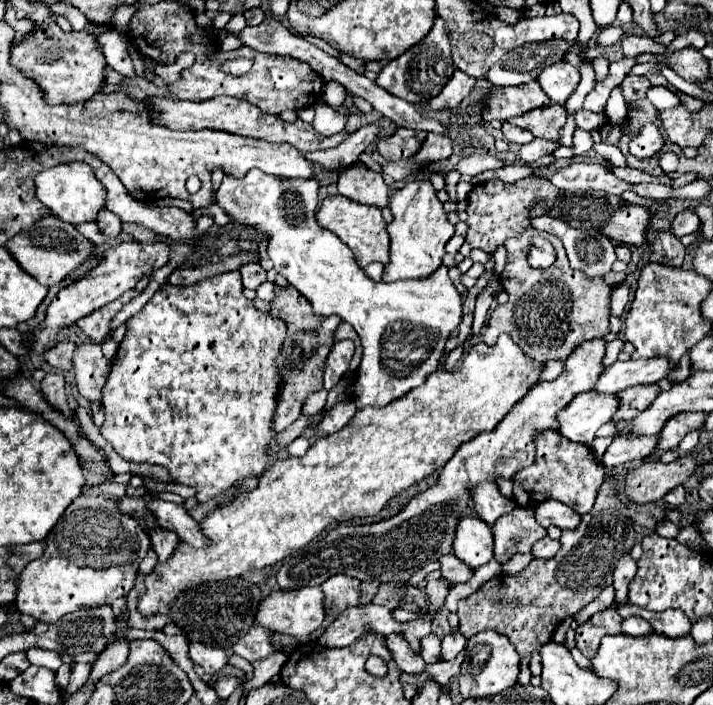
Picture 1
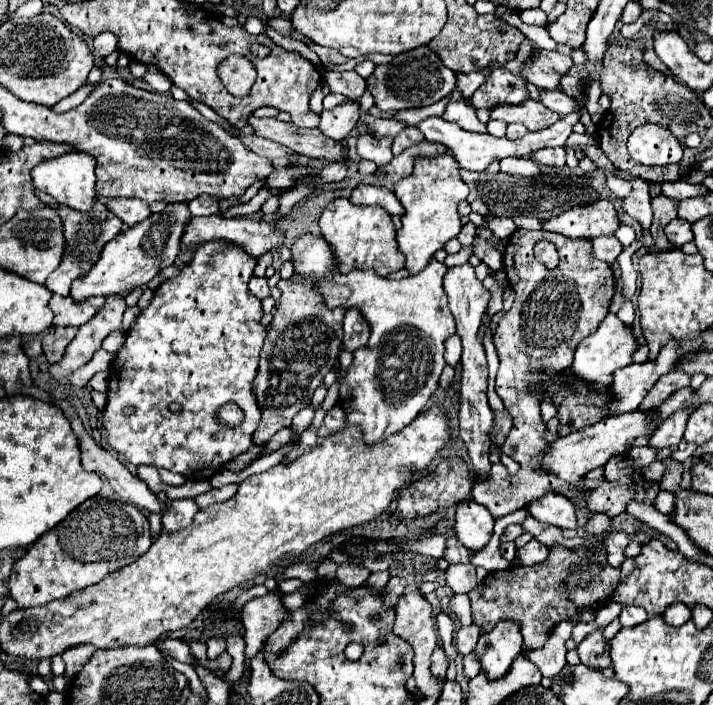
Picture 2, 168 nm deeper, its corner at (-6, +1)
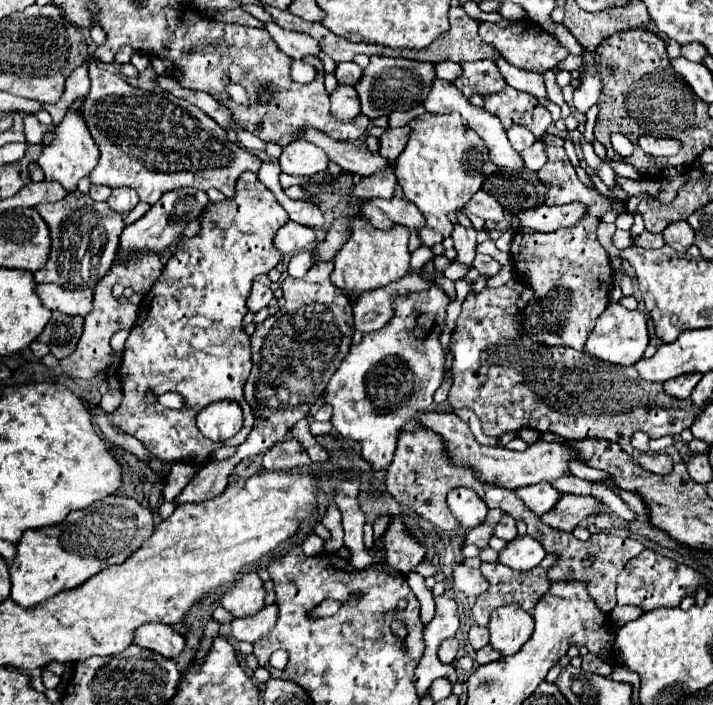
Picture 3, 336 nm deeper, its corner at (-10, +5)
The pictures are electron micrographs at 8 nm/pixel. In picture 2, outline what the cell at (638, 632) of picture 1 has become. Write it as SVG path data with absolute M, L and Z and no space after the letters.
M625 606L623 610L621 610L621 616L619 616L619 622L621 622L621 626L637 626L637 624L641 624L641 622L645 622L649 616L647 616L647 612L643 610L643 608L639 608L639 606Z

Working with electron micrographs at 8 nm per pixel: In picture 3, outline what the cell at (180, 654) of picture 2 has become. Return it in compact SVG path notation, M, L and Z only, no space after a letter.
M145 624L135 632L135 644L155 650L165 658L177 658L185 652L185 636L167 624Z

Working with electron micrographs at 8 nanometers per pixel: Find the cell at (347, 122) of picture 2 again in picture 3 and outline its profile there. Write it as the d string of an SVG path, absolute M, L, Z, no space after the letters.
M337 86L337 90L331 94L331 114L339 122L351 122L361 114L359 96L355 94L353 86Z

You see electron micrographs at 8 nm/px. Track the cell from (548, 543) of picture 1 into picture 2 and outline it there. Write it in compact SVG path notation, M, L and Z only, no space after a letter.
M531 540L529 544L525 544L523 548L517 548L517 556L515 560L521 564L521 566L535 566L539 562L543 562L549 554L549 548L543 546L541 542L535 542Z

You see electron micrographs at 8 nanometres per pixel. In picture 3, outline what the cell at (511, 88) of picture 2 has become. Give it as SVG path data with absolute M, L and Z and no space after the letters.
M477 60L477 62L463 62L463 76L457 78L453 84L471 98L473 94L495 94L503 90L507 84L499 74L499 68L491 60Z

